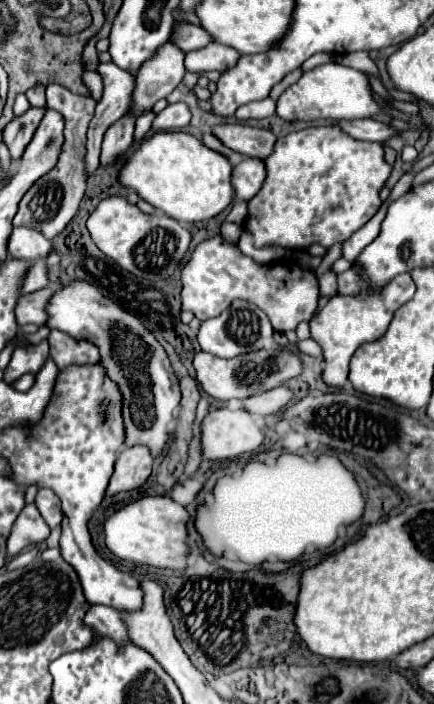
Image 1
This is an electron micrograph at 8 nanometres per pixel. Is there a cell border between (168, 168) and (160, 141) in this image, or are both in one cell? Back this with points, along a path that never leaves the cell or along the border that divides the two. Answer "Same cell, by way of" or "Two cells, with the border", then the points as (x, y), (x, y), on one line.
Same cell, by way of (157, 163)

